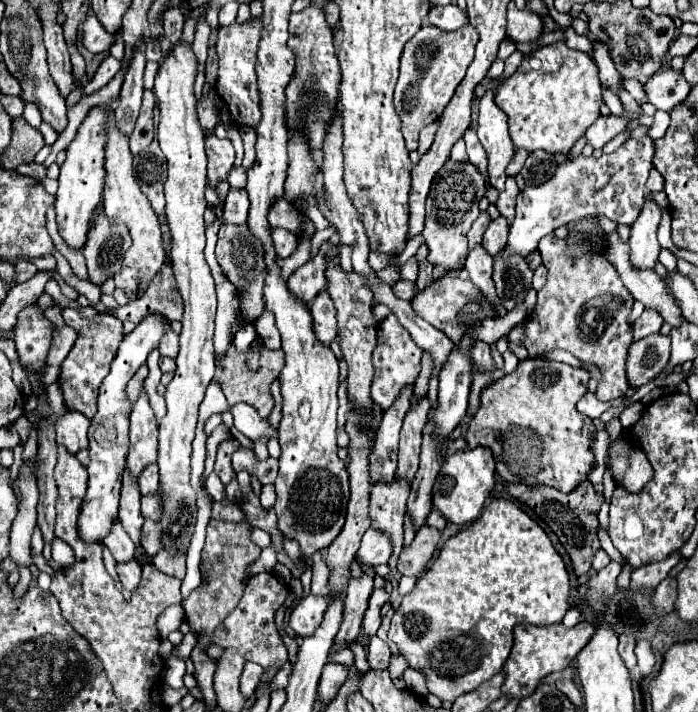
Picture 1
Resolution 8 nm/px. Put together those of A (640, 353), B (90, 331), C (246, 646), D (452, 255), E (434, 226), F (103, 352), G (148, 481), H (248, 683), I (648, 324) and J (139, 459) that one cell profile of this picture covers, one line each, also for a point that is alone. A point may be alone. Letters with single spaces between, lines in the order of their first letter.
A
B F
C
D E
G
H
I
J

